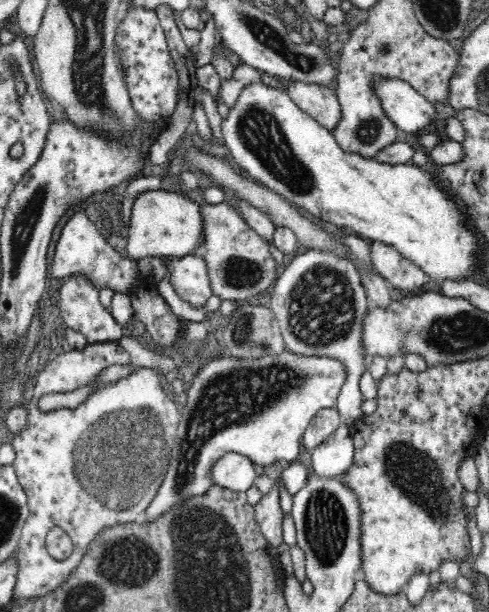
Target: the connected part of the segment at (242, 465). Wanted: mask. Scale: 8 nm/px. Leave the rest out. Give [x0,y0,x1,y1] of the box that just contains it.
[213,453,258,492]

